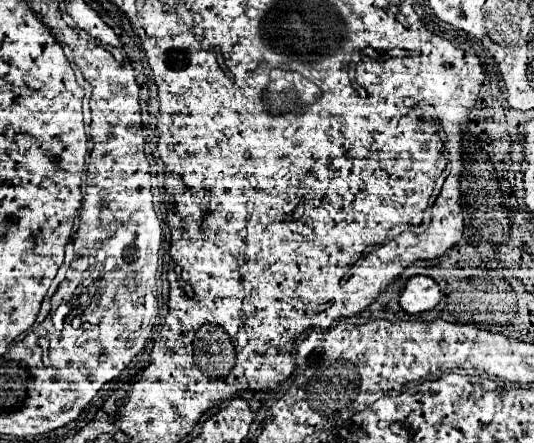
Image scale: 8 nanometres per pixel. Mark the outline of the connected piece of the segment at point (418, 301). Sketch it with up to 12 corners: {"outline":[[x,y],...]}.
{"outline":[[414,275],[404,285],[406,313],[430,311],[442,297],[432,277]]}

